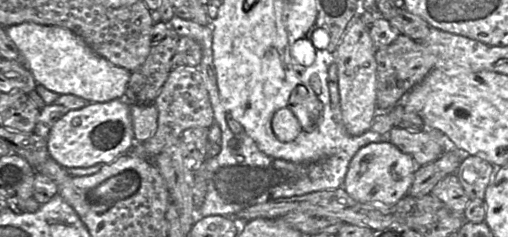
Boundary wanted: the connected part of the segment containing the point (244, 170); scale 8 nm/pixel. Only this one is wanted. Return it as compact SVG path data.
M173 16L166 24L167 28L171 26L179 37L187 36L200 45L202 59L196 68L202 76L212 107L214 117L212 125L217 124L221 130L219 153L212 159L205 159L202 164L207 193L202 206L196 212L196 221L211 215L234 217L241 210L253 205L343 187L349 164L356 150L330 150L317 160L295 163L266 155L245 133L234 134L226 123L226 110L219 98L213 64L212 27L199 25L193 20L184 20L177 16Z

